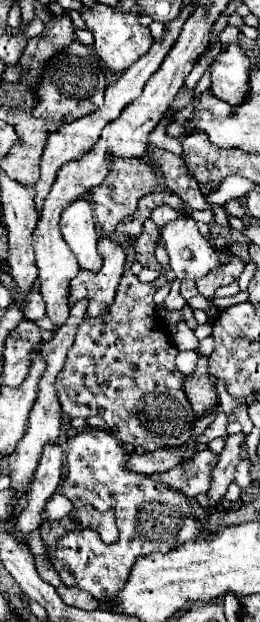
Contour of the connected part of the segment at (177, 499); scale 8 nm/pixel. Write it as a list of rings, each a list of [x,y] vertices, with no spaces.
[[[84,430],[82,434],[68,440],[64,452],[66,452],[66,462],[68,462],[68,476],[62,484],[62,494],[72,502],[74,508],[94,506],[102,512],[108,508],[114,508],[120,538],[116,544],[106,546],[100,542],[101,538],[95,530],[66,532],[64,536],[58,538],[56,548],[46,552],[46,558],[54,566],[54,570],[58,572],[64,586],[76,586],[80,590],[86,590],[102,606],[112,606],[112,598],[116,598],[118,592],[124,588],[124,584],[130,576],[130,570],[132,570],[138,556],[146,556],[152,552],[168,554],[174,548],[178,548],[180,544],[196,540],[202,532],[202,524],[192,514],[192,506],[190,506],[188,498],[184,496],[184,492],[176,492],[174,488],[168,488],[166,484],[152,480],[152,476],[148,476],[148,474],[138,474],[138,472],[128,470],[130,452],[124,446],[120,446],[120,442],[112,434],[108,434],[106,430]]]

